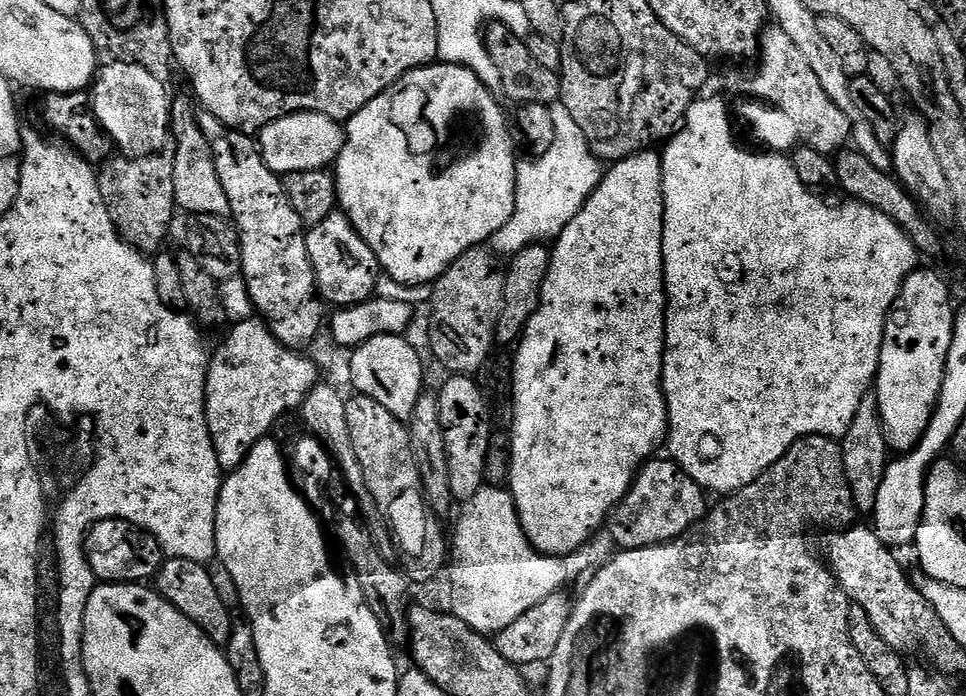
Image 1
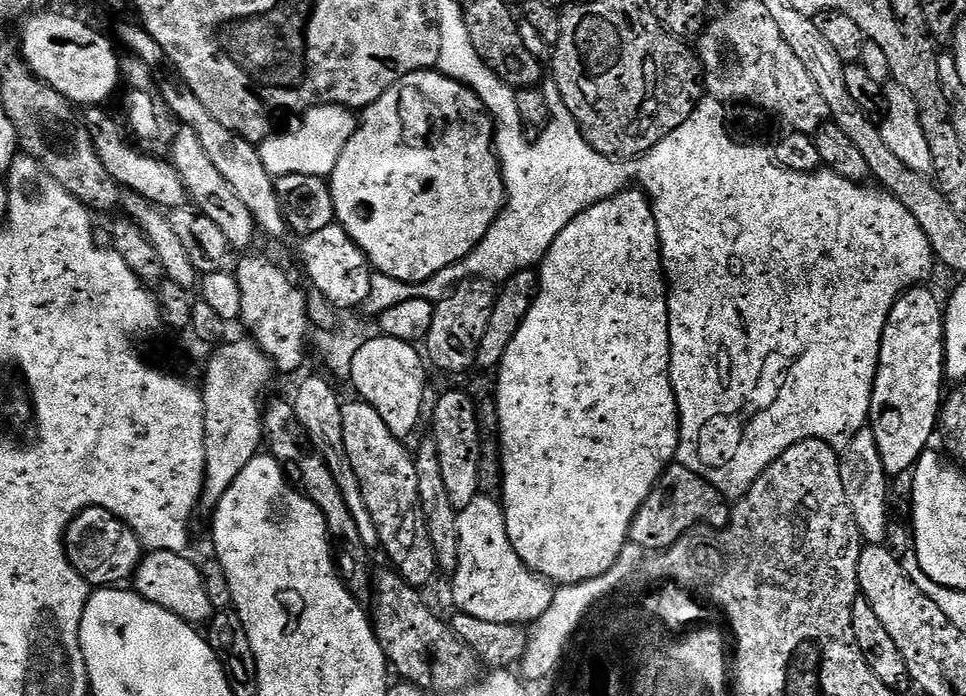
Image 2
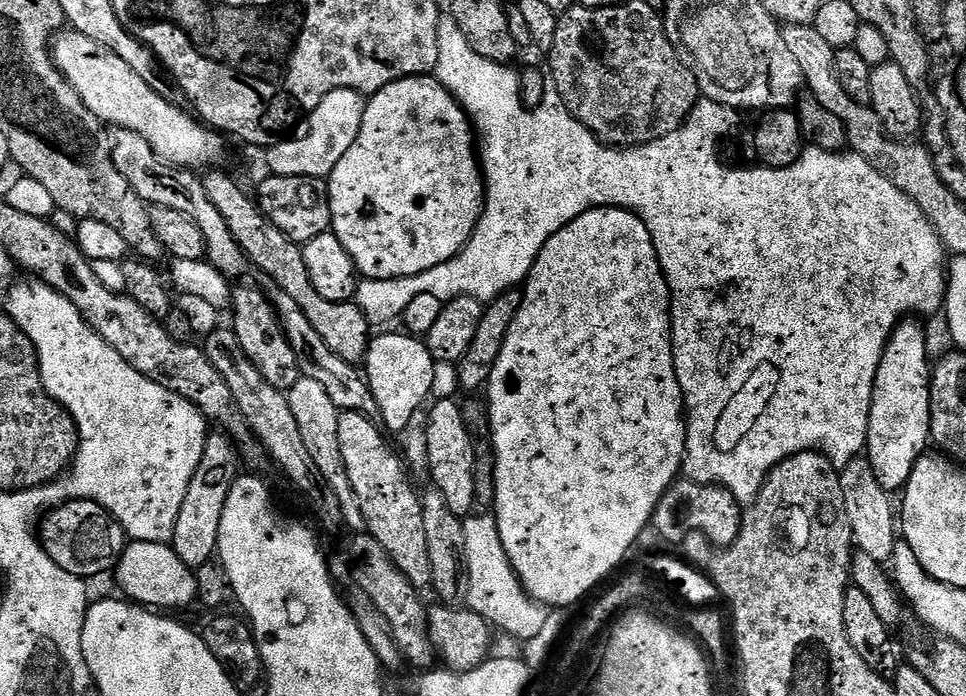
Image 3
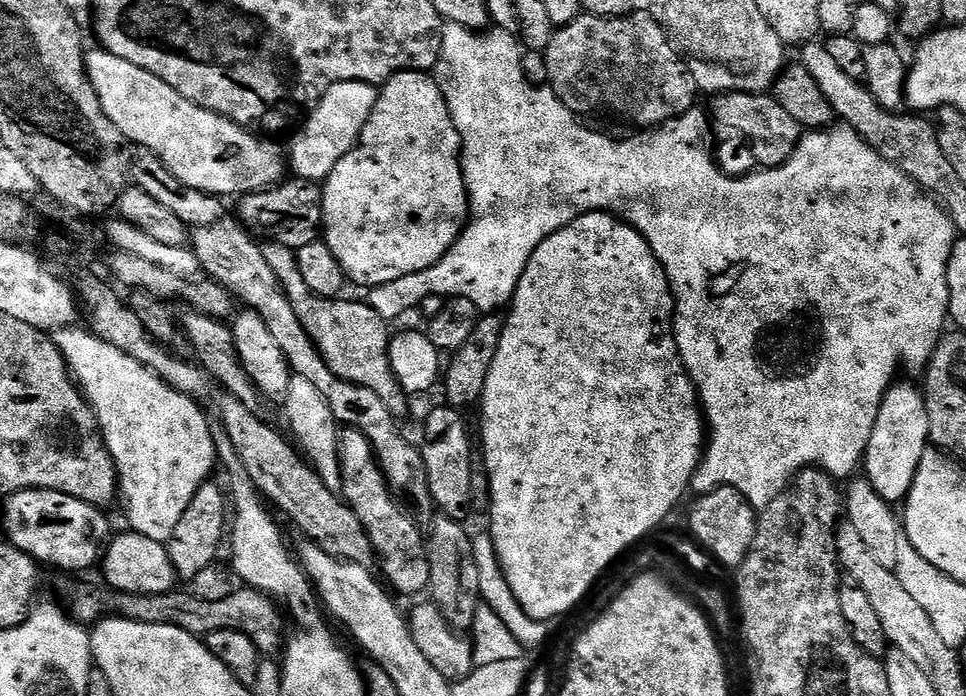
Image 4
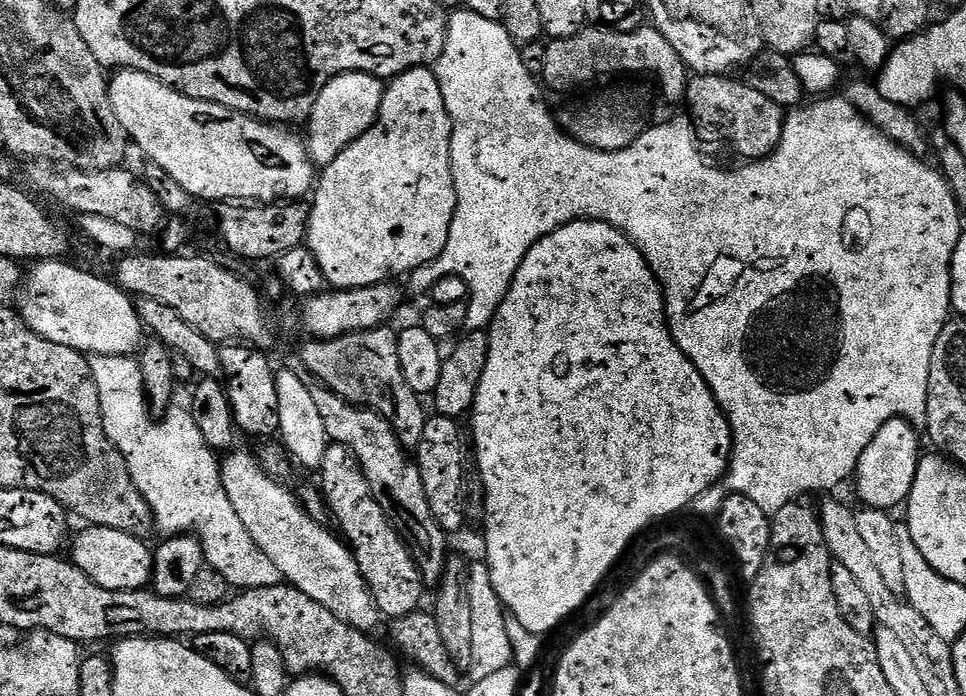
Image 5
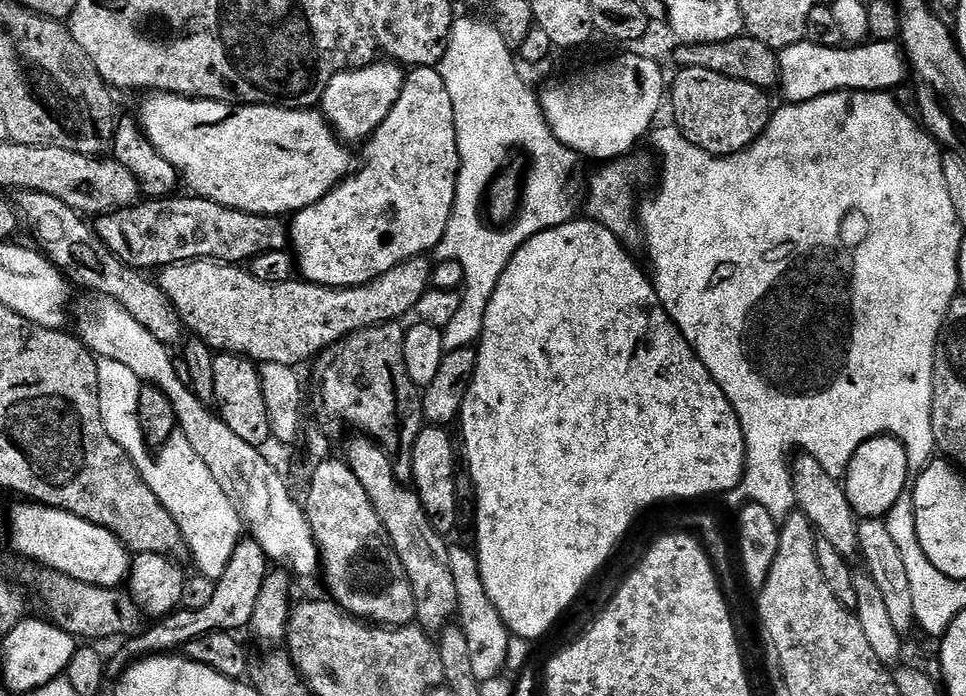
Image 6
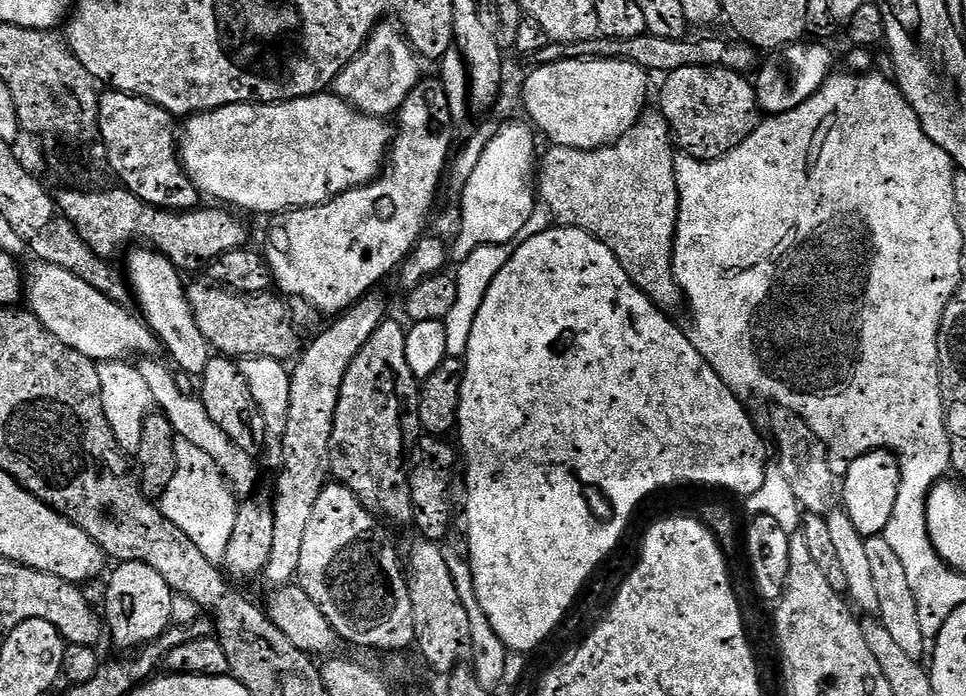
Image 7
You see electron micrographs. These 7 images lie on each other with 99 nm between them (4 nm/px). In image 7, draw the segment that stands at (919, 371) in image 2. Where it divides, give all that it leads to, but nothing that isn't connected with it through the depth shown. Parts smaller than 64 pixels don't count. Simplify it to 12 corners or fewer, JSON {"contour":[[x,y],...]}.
{"contour":[[882,448],[842,473],[842,507],[858,534],[889,531],[900,462]]}

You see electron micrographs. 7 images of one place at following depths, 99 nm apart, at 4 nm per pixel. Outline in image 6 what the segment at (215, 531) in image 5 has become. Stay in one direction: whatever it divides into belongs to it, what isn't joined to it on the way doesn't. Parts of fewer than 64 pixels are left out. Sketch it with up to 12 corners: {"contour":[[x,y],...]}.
{"contour":[[97,359],[102,422],[178,522],[195,571],[217,581],[242,539],[238,510],[194,446],[153,455],[142,382]]}

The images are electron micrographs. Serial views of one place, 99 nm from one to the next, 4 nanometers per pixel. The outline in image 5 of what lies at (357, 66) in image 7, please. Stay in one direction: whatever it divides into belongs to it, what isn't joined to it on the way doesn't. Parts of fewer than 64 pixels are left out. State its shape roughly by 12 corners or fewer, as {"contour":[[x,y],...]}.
{"contour":[[347,72],[306,121],[313,164],[334,162],[378,118],[381,77]]}

